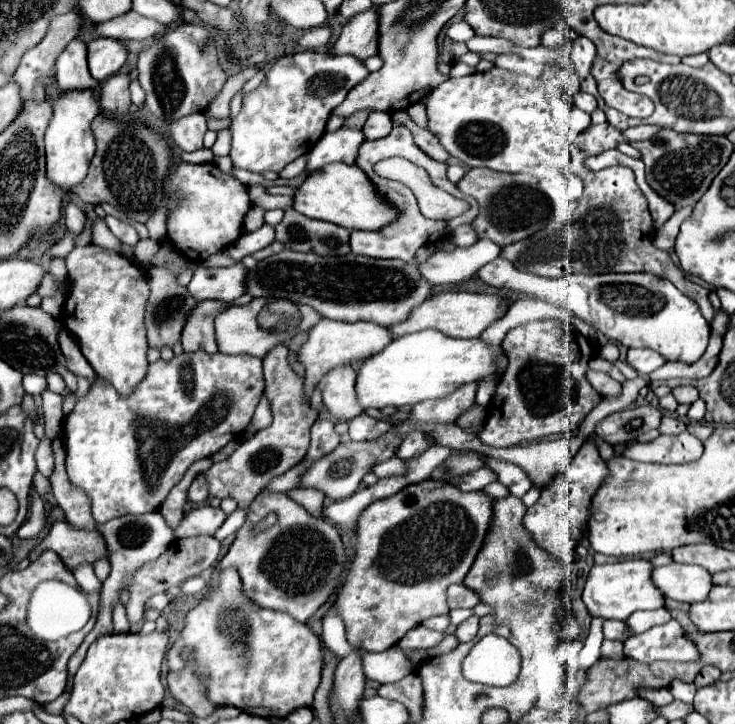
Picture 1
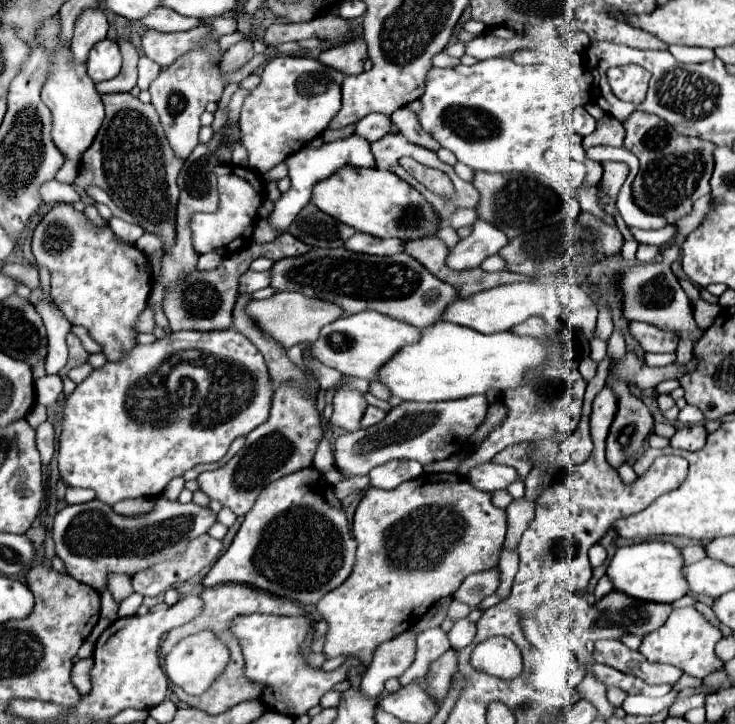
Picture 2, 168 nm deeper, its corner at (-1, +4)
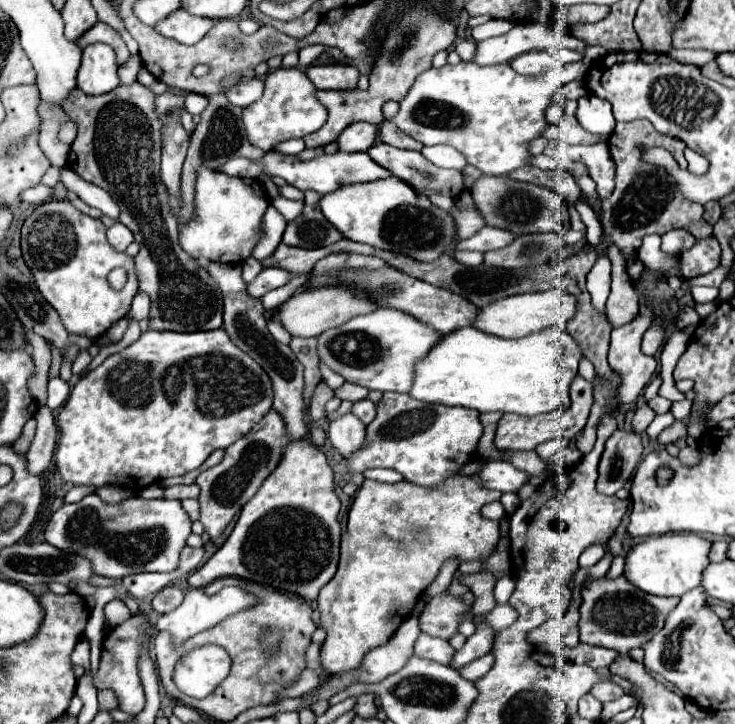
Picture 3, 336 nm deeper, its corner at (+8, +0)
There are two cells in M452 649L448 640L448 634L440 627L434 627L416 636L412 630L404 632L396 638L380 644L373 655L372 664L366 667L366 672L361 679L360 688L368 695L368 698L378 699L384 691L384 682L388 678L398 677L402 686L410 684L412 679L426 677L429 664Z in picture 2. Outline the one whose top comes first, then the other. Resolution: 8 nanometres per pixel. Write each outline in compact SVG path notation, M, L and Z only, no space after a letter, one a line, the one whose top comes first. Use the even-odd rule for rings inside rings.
M434 627L416 636L415 659L411 665L398 676L402 686L410 684L412 679L426 677L429 664L452 649L448 634L440 627Z
M412 630L380 644L373 655L372 664L366 667L360 688L368 698L378 699L388 678L398 677L415 659L416 634Z

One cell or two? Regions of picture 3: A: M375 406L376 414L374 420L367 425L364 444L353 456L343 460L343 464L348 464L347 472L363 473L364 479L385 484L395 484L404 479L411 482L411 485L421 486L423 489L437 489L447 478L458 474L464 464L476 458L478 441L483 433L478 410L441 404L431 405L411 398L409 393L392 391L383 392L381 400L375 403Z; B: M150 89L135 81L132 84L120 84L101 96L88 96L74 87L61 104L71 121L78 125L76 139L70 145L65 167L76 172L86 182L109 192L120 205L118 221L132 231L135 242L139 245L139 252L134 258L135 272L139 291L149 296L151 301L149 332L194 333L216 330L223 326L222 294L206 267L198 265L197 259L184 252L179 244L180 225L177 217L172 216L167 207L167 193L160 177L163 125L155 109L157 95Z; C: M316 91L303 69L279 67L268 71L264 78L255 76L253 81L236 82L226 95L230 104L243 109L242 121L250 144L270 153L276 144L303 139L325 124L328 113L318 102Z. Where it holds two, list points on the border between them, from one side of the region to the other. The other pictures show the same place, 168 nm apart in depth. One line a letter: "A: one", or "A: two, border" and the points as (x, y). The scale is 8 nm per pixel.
A: two, border (363, 473), (368, 468), (382, 467), (395, 470), (403, 478)
B: one
C: two, border (264, 78), (262, 94), (255, 101), (242, 108)

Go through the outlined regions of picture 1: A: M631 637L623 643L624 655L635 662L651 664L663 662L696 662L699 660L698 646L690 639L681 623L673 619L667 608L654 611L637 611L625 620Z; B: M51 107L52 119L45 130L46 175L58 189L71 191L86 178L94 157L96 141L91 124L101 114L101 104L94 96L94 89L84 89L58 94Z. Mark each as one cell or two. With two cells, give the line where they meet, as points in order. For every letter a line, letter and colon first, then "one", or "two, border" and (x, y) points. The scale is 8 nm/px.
A: two, border (672, 619), (651, 627), (631, 635)
B: one

